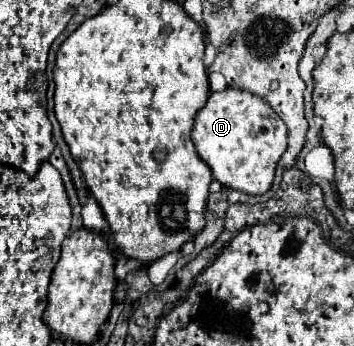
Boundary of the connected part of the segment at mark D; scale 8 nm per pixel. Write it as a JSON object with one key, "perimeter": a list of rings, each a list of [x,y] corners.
{"perimeter":[[[227,87],[209,95],[209,101],[195,117],[191,139],[221,185],[249,195],[263,195],[269,191],[277,161],[287,149],[287,127],[261,97]]]}

